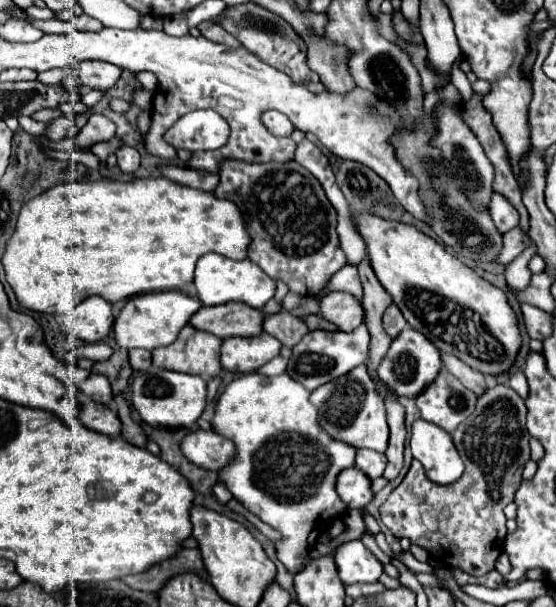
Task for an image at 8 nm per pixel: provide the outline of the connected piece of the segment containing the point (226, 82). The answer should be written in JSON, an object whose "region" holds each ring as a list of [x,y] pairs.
{"region":[[[101,29],[99,33],[87,33],[87,59],[95,59],[95,61],[107,61],[113,63],[117,67],[125,67],[133,73],[137,71],[151,71],[157,75],[159,85],[161,85],[161,103],[153,103],[153,127],[149,129],[147,135],[147,143],[145,149],[161,159],[169,160],[174,157],[175,148],[169,145],[163,135],[165,131],[183,115],[195,111],[195,109],[213,109],[217,111],[231,127],[231,137],[227,141],[225,147],[221,147],[221,161],[219,161],[219,151],[196,151],[192,154],[192,158],[188,164],[189,167],[203,171],[217,171],[223,165],[223,159],[243,159],[243,161],[251,161],[251,163],[267,163],[267,161],[291,161],[293,153],[295,153],[295,141],[293,139],[285,139],[285,137],[275,137],[271,135],[265,125],[261,123],[261,115],[265,111],[279,111],[285,114],[294,125],[305,133],[313,133],[321,144],[333,155],[341,157],[341,159],[349,159],[349,161],[357,161],[367,165],[369,169],[373,169],[383,181],[387,181],[387,185],[391,187],[391,191],[395,193],[397,201],[419,221],[431,225],[433,219],[425,209],[425,203],[419,195],[419,181],[411,175],[411,171],[407,171],[401,161],[397,159],[397,151],[391,145],[391,137],[397,133],[397,129],[405,129],[407,123],[403,119],[397,119],[395,115],[395,105],[387,103],[387,99],[379,99],[379,95],[371,95],[371,91],[363,91],[363,87],[355,87],[353,91],[339,95],[339,93],[311,93],[307,91],[307,87],[293,83],[287,75],[283,75],[281,71],[273,69],[271,65],[263,63],[257,55],[253,55],[251,51],[247,51],[245,47],[239,49],[231,49],[227,45],[221,43],[213,43],[205,37],[191,37],[191,35],[183,35],[183,37],[171,37],[163,31],[145,31],[145,29],[131,29],[131,31],[121,31],[121,29]]]}

